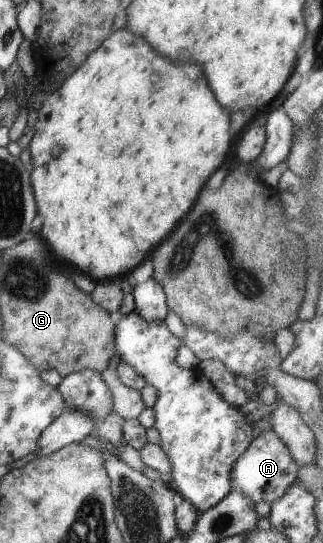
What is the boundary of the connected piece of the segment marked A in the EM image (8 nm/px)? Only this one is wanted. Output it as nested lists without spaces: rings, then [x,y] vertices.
[[[262,431],[248,444],[248,447],[236,459],[232,465],[230,473],[230,487],[234,491],[242,493],[252,499],[252,503],[257,501],[268,501],[272,503],[284,495],[284,491],[297,479],[298,465],[290,455],[284,442],[273,432]]]

